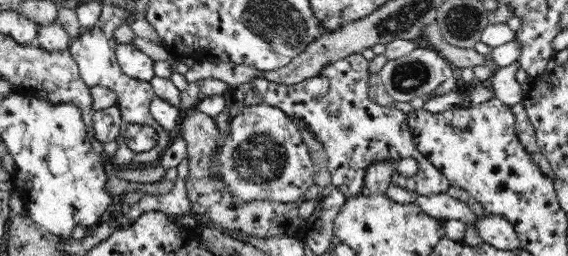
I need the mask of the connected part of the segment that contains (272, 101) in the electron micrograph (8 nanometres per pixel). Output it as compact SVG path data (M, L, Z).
M353 55L344 60L338 60L330 66L326 66L320 76L316 78L308 78L300 84L276 84L268 82L263 78L256 78L252 82L236 85L233 88L233 95L242 104L246 106L254 106L266 104L268 106L278 107L283 110L291 119L299 120L306 126L307 131L313 134L313 137L323 144L327 154L328 170L331 174L332 184L340 189L346 197L356 194L363 185L363 176L367 166L372 161L380 159L392 159L398 162L401 158L412 156L419 163L419 171L412 177L399 177L398 182L402 188L418 191L418 194L430 194L444 192L449 187L448 179L430 162L425 154L420 153L416 143L414 143L410 125L408 125L408 115L400 109L394 107L384 107L372 102L369 97L369 76L370 61L362 55Z

